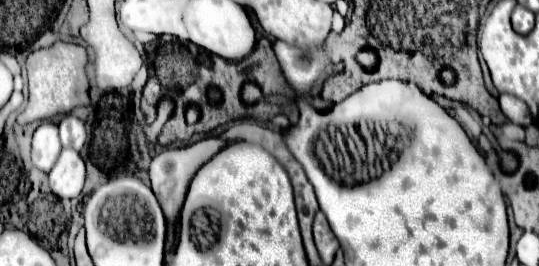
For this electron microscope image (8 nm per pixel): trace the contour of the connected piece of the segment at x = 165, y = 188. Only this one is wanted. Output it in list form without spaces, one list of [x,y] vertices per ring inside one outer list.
[[[208,137],[208,139],[202,139],[190,147],[182,147],[182,149],[166,149],[162,153],[158,153],[150,167],[148,167],[148,175],[150,175],[150,181],[152,181],[152,191],[154,195],[158,197],[160,205],[162,205],[162,211],[166,215],[166,219],[178,219],[178,213],[180,213],[180,207],[184,203],[184,195],[186,195],[186,189],[188,189],[188,183],[190,179],[196,175],[196,171],[208,161],[212,159],[220,149],[226,147],[226,141],[222,139],[216,139],[216,137]]]

